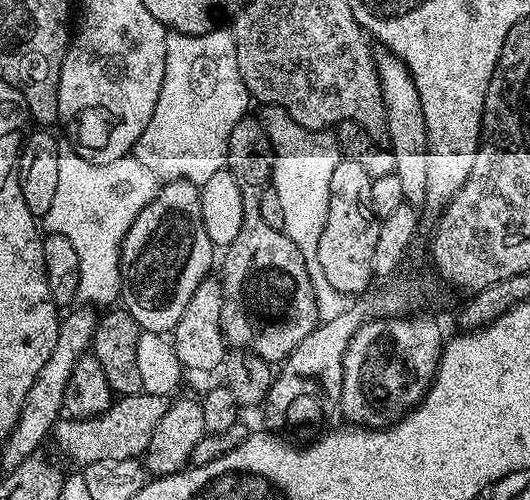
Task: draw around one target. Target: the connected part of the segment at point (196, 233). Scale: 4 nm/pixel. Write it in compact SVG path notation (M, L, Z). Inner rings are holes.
M168 180L159 187L156 198L152 198L152 202L148 202L148 206L144 206L144 210L140 210L140 214L136 214L136 222L132 222L132 226L128 230L128 234L122 243L122 253L120 254L120 266L122 271L122 294L121 303L127 312L132 314L132 318L144 332L161 332L163 334L173 333L176 322L180 322L180 314L184 314L184 306L188 306L188 298L192 298L192 294L196 294L196 286L200 286L200 282L207 279L211 275L210 267L215 267L216 249L214 243L208 238L208 234L204 231L202 219L200 218L200 188L199 185L193 184L191 180Z

